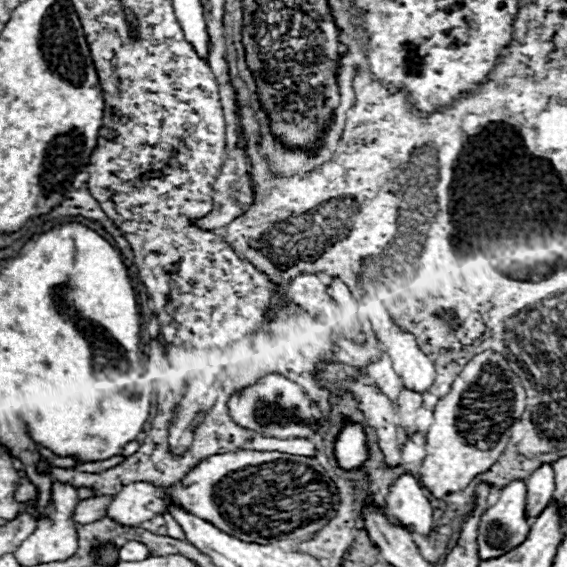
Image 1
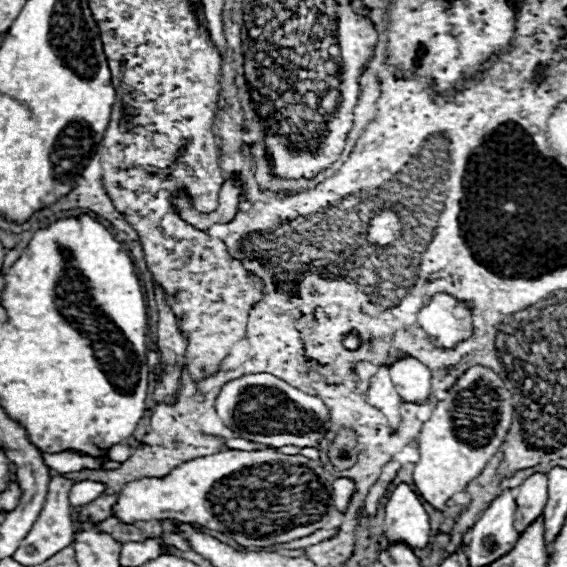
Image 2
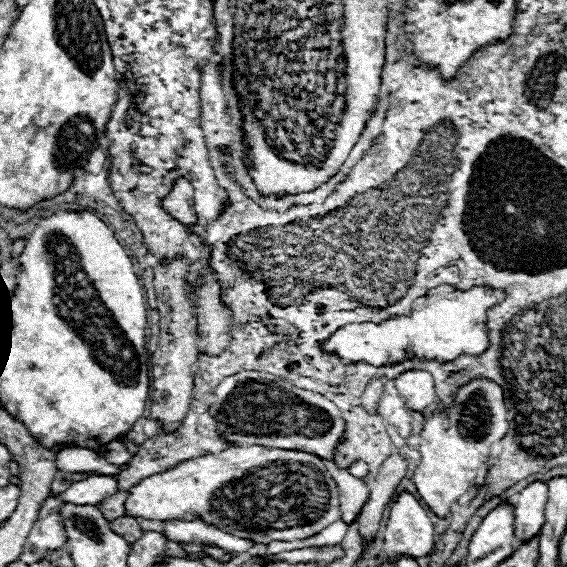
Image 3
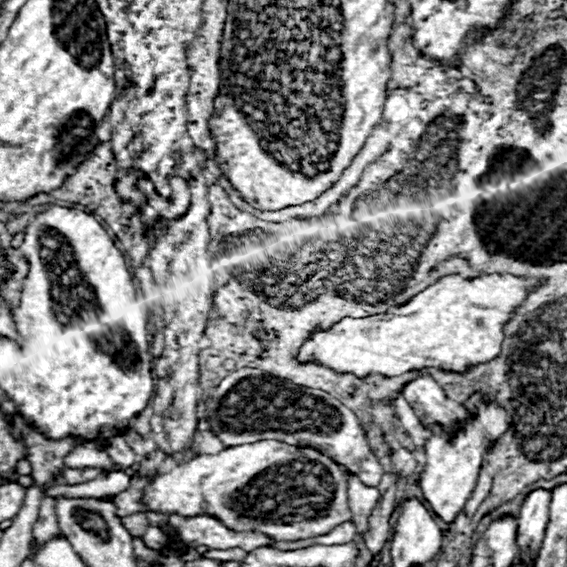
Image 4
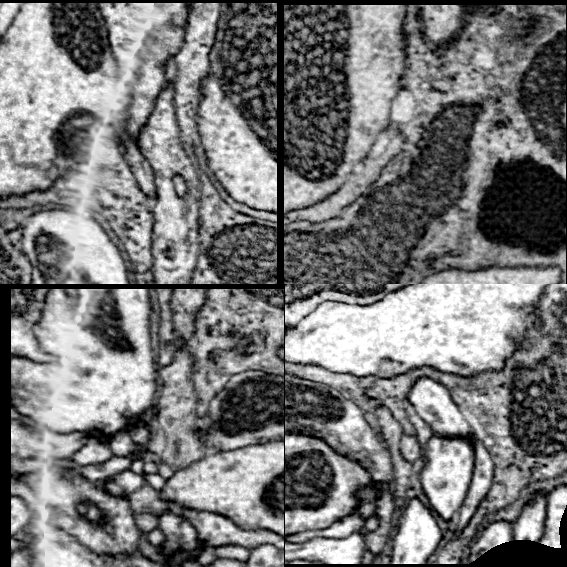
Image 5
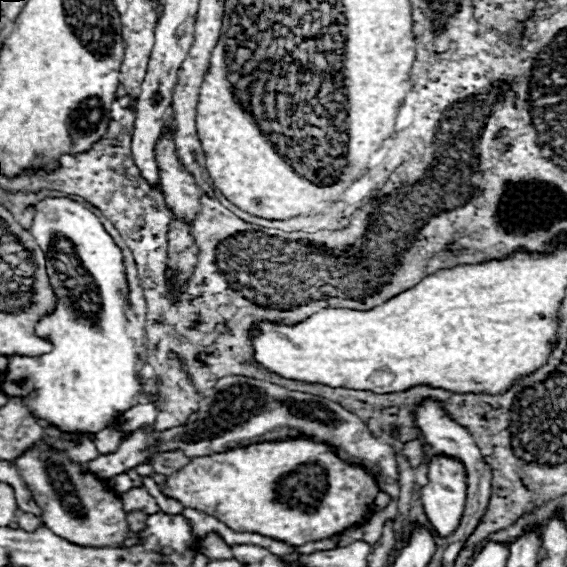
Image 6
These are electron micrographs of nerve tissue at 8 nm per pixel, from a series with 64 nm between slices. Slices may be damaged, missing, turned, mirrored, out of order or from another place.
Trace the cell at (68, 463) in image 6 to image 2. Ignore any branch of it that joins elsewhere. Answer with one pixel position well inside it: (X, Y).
(98, 555)

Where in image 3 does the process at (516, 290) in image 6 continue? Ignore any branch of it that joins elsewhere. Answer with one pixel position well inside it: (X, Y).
(448, 322)

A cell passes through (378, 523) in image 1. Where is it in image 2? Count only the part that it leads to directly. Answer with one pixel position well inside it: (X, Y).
(404, 565)

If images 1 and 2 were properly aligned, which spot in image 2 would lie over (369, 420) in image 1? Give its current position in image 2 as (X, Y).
(362, 422)

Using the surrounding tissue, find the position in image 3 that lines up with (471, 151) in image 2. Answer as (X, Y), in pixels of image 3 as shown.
(471, 151)

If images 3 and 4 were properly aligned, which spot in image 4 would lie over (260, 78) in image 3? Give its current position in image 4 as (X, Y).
(256, 80)

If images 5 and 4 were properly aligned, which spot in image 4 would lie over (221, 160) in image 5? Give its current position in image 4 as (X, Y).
(223, 166)

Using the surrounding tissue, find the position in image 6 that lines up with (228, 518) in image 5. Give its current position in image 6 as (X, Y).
(217, 519)

